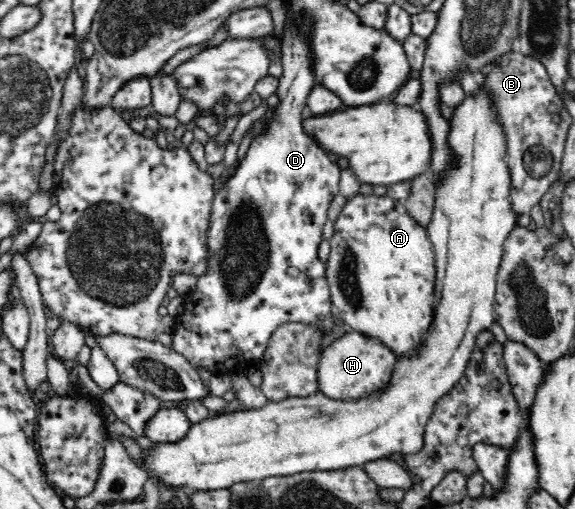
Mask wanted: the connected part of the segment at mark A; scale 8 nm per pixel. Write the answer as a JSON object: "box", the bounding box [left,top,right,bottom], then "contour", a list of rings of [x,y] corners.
{"box":[326,193,436,359],"contour":[[[356,193],[353,197],[347,199],[343,210],[334,223],[334,228],[334,236],[330,239],[332,252],[330,252],[330,257],[326,263],[326,275],[328,275],[327,278],[328,285],[330,285],[332,304],[338,309],[340,319],[344,321],[344,325],[348,325],[353,331],[372,339],[378,339],[380,343],[394,351],[394,355],[396,355],[397,359],[400,357],[417,357],[417,352],[425,343],[429,328],[434,324],[434,308],[436,308],[434,291],[436,280],[435,255],[427,230],[414,217],[408,214],[403,202],[390,199],[386,194],[383,196],[376,196],[374,193],[367,196]]]}

